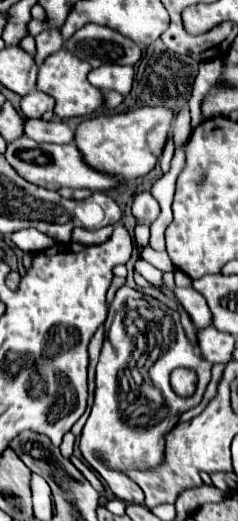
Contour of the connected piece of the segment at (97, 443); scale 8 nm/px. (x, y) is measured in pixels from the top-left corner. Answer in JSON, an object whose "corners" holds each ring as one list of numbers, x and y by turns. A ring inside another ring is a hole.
{"corners":[[124,285,116,291,110,309,114,317,106,331,108,345,104,345,104,359,100,359,96,367,94,407,80,437,80,453,86,463,102,475,118,499,142,503,142,489,122,471,152,469,164,463,164,437,176,427,184,411,202,401,212,377,212,365,192,349,178,313,162,301],[178,367,194,367,198,373,198,389,192,397,178,397,170,389,170,373],[94,451,100,451,106,463,98,461,92,455]]}

